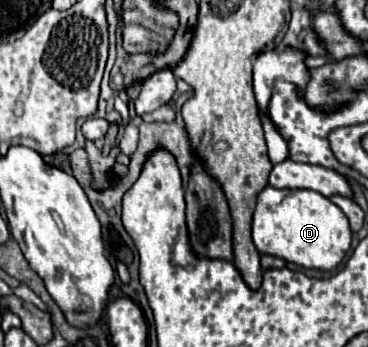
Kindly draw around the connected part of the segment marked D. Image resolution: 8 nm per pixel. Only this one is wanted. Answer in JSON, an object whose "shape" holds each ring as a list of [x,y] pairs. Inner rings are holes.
{"shape":[[[264,187],[254,209],[252,239],[260,255],[274,255],[306,269],[332,271],[350,249],[352,230],[342,209],[312,189]]]}

